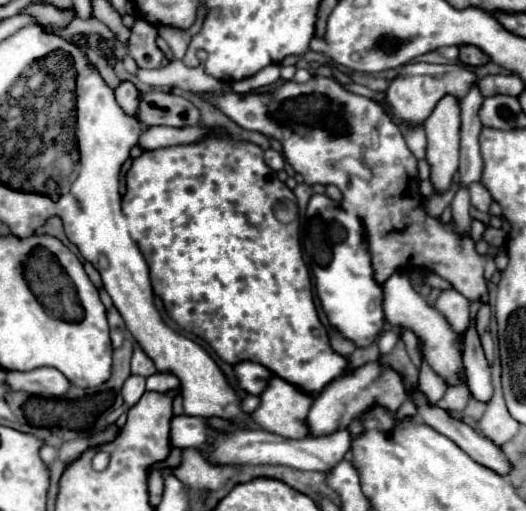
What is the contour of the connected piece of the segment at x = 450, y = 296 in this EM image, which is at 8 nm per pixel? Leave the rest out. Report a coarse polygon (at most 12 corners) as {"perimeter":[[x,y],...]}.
{"perimeter":[[442,291],[434,307],[458,335],[468,329],[470,301]]}

